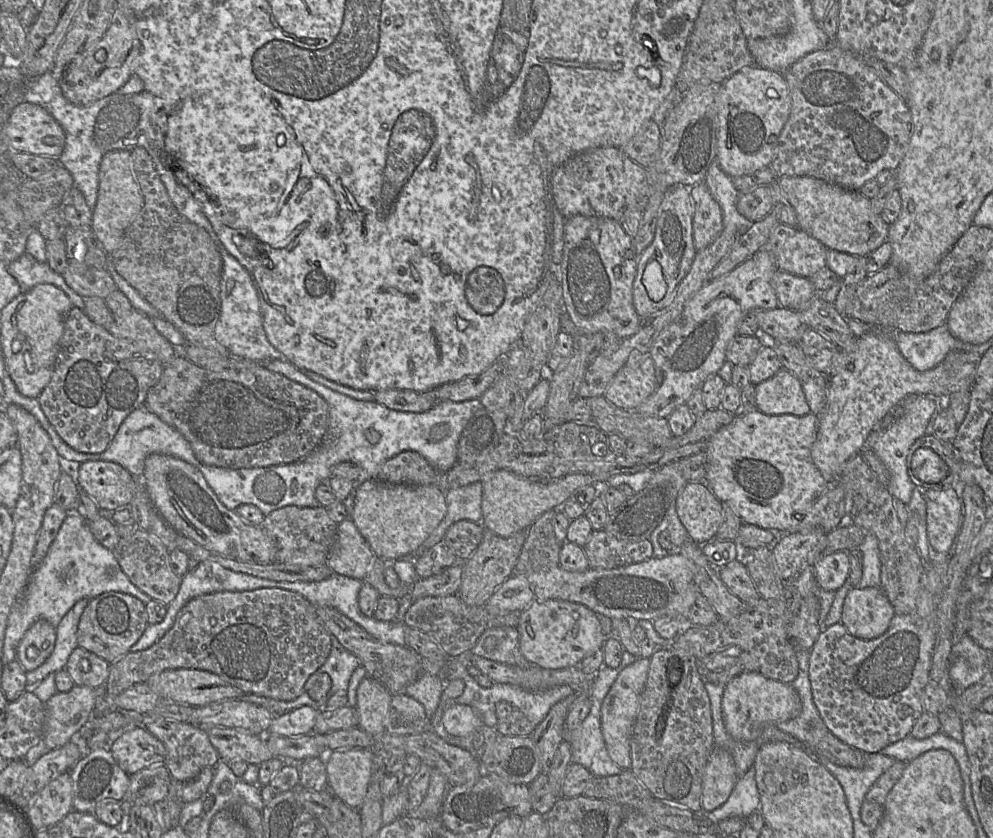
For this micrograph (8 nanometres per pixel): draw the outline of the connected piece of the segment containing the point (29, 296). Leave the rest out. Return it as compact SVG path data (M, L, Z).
M38 284L9 302L1 314L1 347L6 369L23 396L38 398L49 384L65 320L73 307L67 294L53 284Z

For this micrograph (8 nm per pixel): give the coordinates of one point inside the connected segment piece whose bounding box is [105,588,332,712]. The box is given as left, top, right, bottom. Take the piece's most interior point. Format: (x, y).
(268, 642)

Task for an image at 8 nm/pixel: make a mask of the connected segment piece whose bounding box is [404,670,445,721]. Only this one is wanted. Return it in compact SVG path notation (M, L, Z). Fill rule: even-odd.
M425 670L415 682L405 688L404 693L423 705L429 721L437 710L444 686L443 679Z

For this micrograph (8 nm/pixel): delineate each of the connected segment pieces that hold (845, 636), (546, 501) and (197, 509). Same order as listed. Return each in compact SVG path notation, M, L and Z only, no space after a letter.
M946 560L942 564L925 564L924 588L934 597L934 611L932 615L929 615L927 617L920 617L915 614L895 614L891 619L887 631L881 636L871 640L863 640L852 636L841 622L829 626L824 631L821 631L819 636L817 637L813 647L810 650L808 665L813 702L829 731L847 745L859 749L864 753L878 753L886 746L899 741L909 735L913 725L924 712L923 690L929 681L932 653L937 634L936 609L939 603L939 596L941 595L944 588L944 577L947 572L947 566L948 560Z
M496 470L480 481L482 493L482 522L486 530L502 537L528 530L528 528L545 512L561 510L562 505L578 489L595 484L589 474L575 473L549 482L531 481L508 470Z
M151 454L145 460L142 483L159 514L179 534L233 560L261 565L275 562L275 540L262 526L247 523L234 510L225 507L192 464L169 455Z

